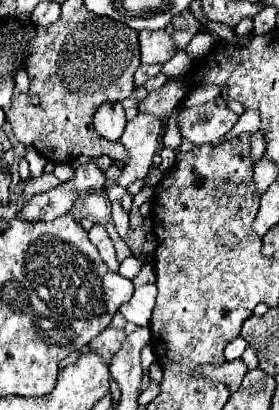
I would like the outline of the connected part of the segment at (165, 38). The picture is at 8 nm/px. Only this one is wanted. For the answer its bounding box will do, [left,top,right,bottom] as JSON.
[139,30,175,64]

